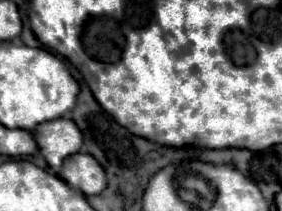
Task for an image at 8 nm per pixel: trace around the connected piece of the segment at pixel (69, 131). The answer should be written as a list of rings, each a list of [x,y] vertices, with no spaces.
[[[53,119],[37,125],[33,137],[39,145],[41,155],[51,167],[61,167],[63,159],[75,155],[81,149],[83,137],[71,119]]]

